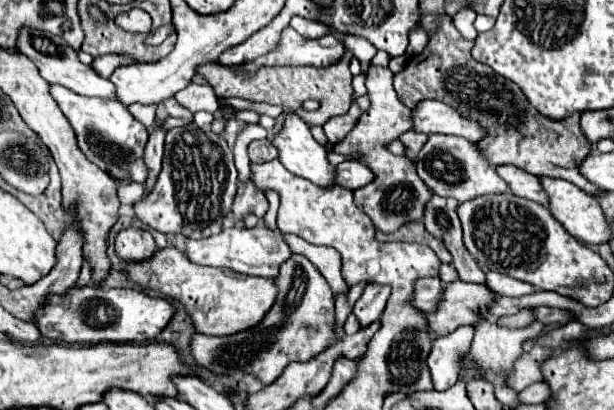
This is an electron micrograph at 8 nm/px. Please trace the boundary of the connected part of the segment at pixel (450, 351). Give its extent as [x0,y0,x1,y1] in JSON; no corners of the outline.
[428,326,474,390]

